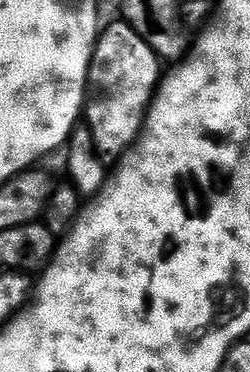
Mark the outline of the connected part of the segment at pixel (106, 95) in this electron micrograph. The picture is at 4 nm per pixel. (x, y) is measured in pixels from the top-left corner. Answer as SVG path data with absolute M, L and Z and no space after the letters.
M120 18L108 23L100 31L87 75L85 126L90 130L95 150L100 157L118 158L130 150L143 131L147 109L155 98L155 89L161 79L161 61L157 53Z

